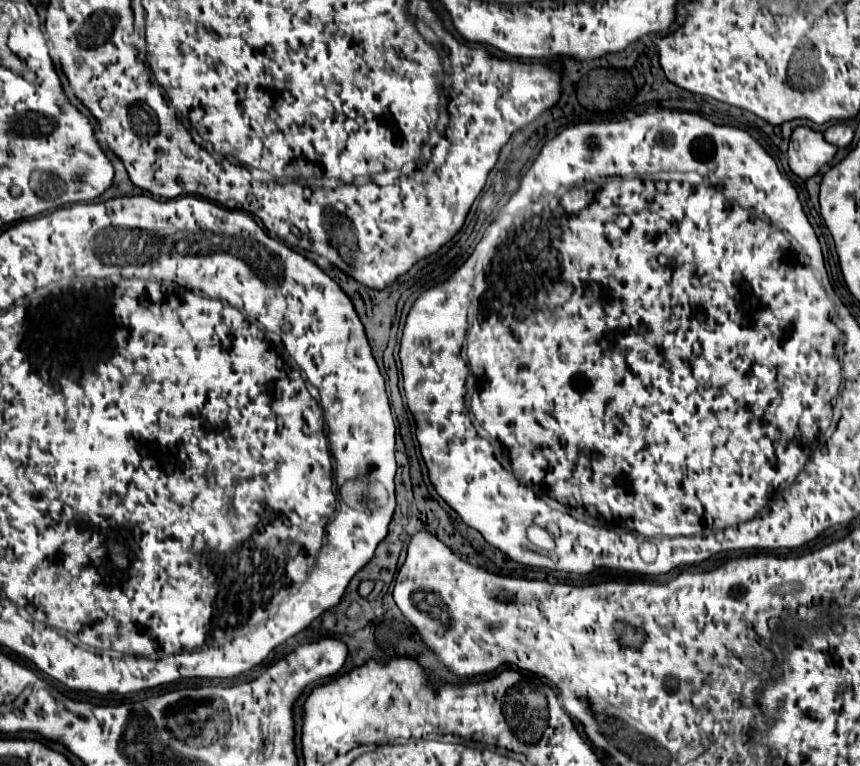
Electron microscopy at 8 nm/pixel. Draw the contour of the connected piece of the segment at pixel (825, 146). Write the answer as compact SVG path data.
M807 125L793 129L787 155L789 155L791 171L797 173L799 177L807 179L815 175L825 163L833 159L835 153L837 153L837 147L827 143L823 133Z

